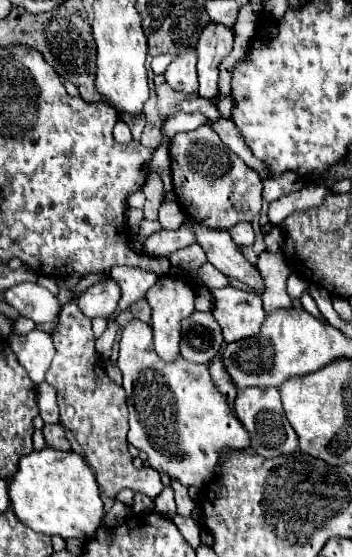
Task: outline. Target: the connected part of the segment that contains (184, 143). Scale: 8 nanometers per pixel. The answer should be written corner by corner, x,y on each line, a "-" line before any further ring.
204,124
192,132
178,132
170,142
170,170
178,206
190,220
208,228
228,230
238,222
252,222
262,206
262,180

